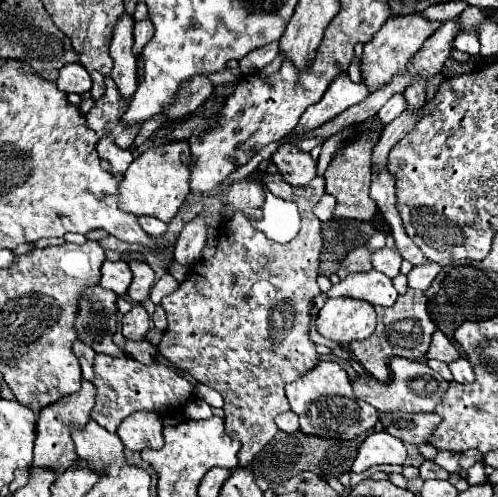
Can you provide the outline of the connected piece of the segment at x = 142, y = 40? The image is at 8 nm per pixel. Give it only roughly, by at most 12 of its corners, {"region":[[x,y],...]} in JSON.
{"region":[[150,20],[134,22],[134,54],[152,38]]}

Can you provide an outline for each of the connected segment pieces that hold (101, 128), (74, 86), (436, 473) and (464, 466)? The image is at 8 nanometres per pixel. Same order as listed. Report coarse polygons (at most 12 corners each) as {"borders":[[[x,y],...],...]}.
{"borders":[[[106,76],[104,96],[86,114],[98,138],[110,136],[120,148],[130,148],[138,134],[122,128],[130,98]],[[78,62],[60,68],[62,92],[88,92],[90,74]],[[432,460],[419,468],[423,480],[447,480],[449,473]],[[468,450],[460,454],[460,466],[456,472],[474,466],[482,454],[478,450]]]}

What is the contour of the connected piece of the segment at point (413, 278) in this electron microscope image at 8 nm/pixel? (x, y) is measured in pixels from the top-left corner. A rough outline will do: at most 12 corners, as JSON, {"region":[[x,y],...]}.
{"region":[[426,262],[408,274],[408,288],[426,292],[440,264]]}

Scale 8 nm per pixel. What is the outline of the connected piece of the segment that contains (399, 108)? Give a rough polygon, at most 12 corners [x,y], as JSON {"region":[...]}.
{"region":[[402,94],[382,106],[378,112],[382,124],[390,124],[406,106]]}

